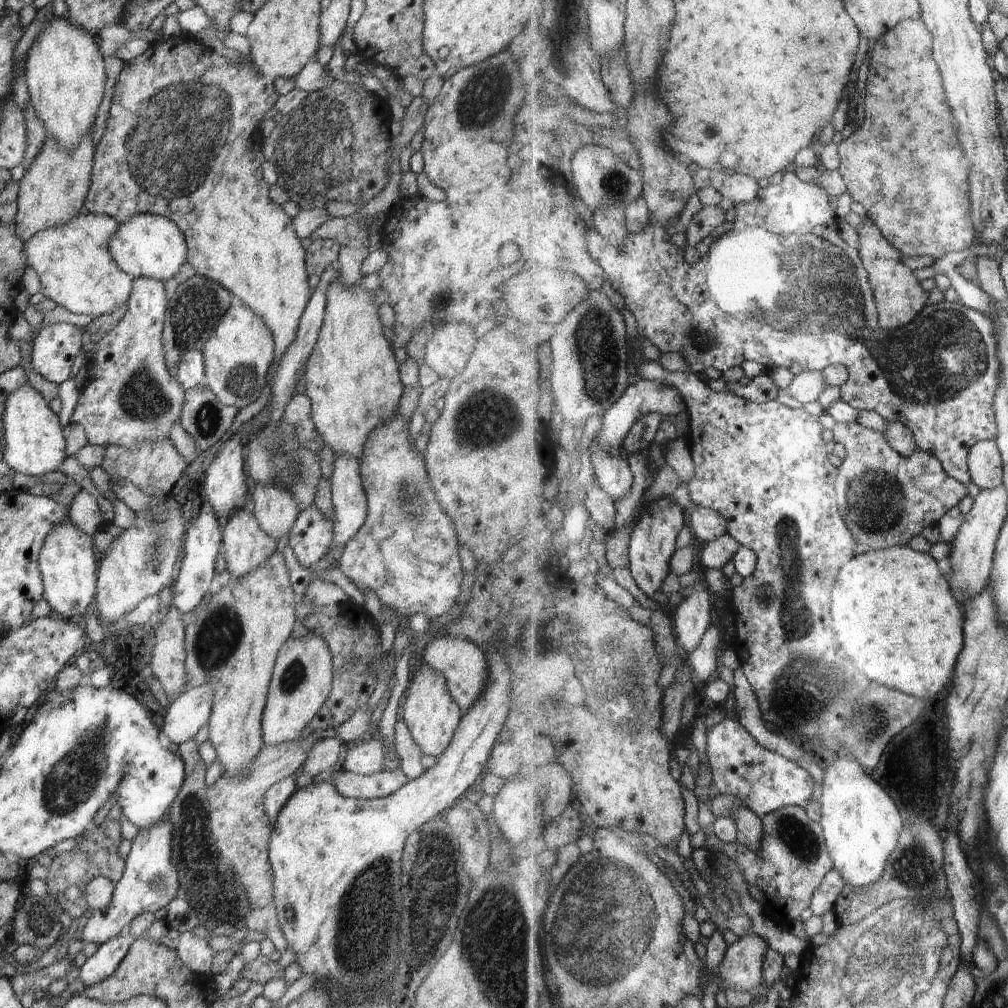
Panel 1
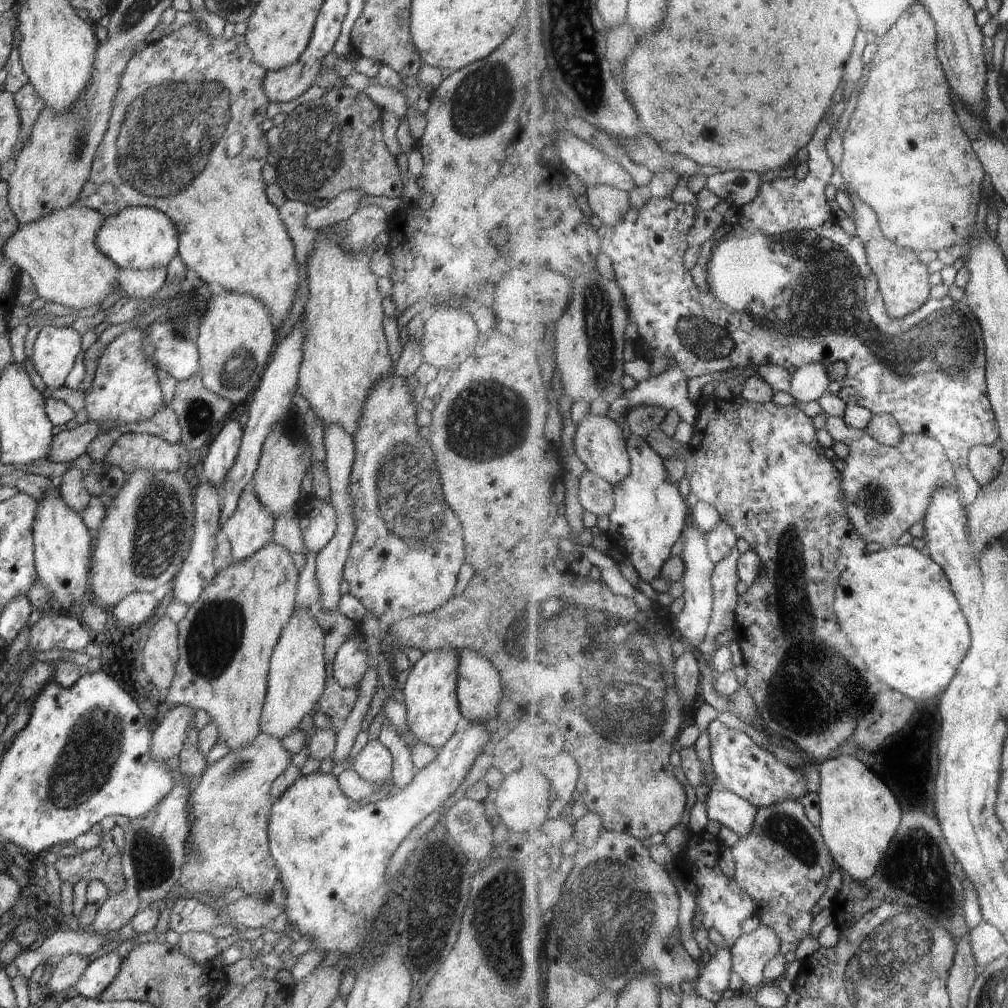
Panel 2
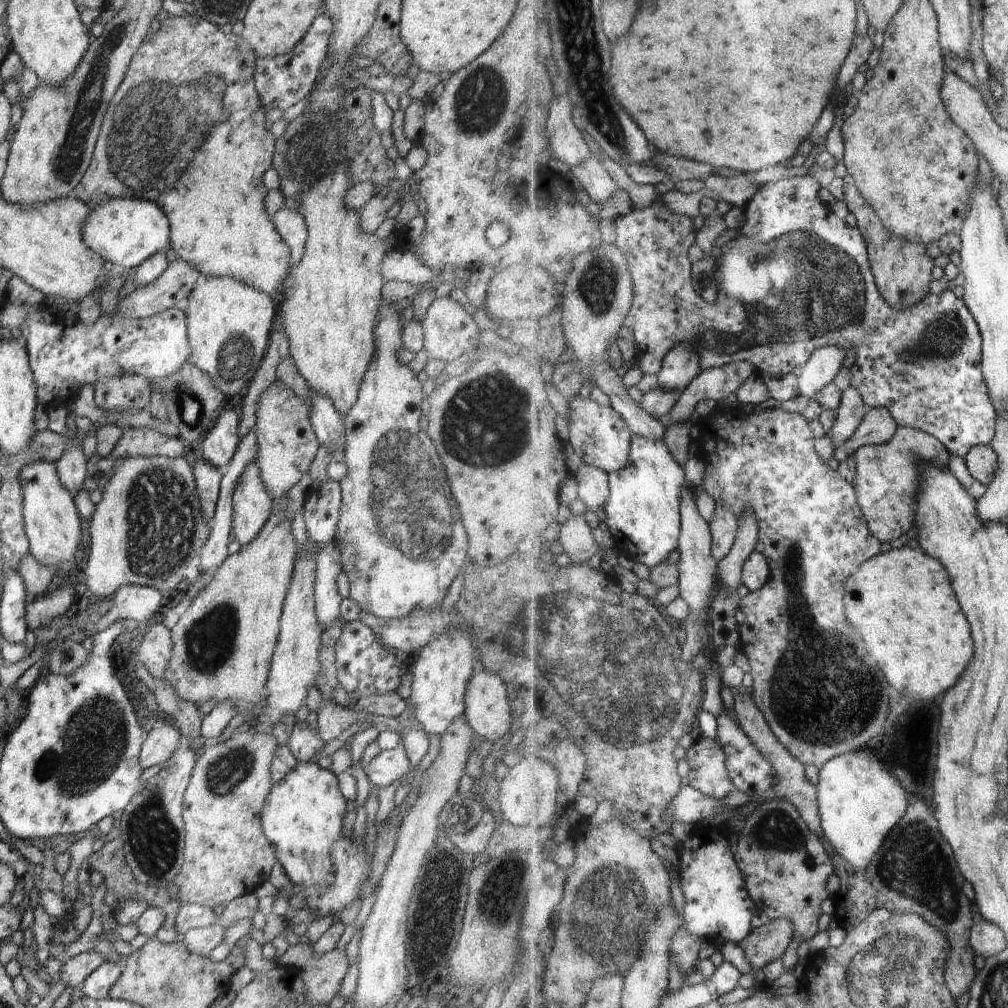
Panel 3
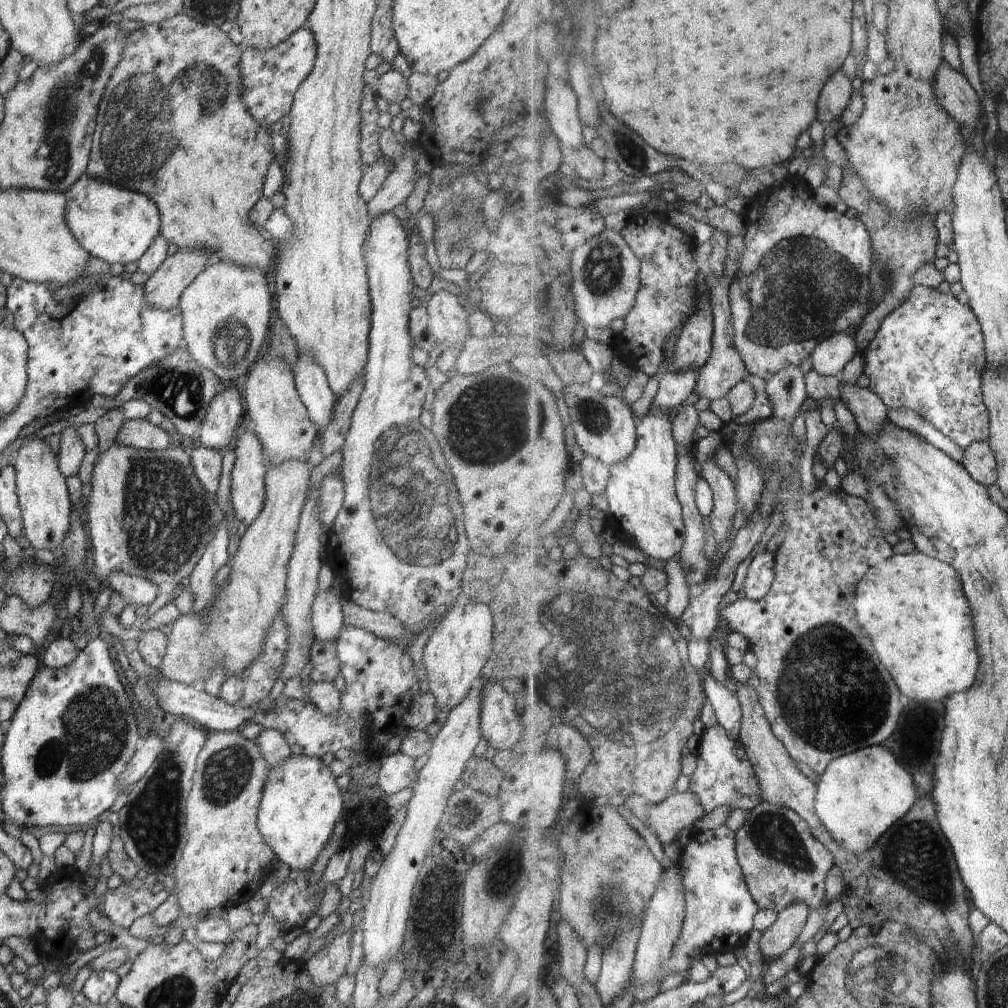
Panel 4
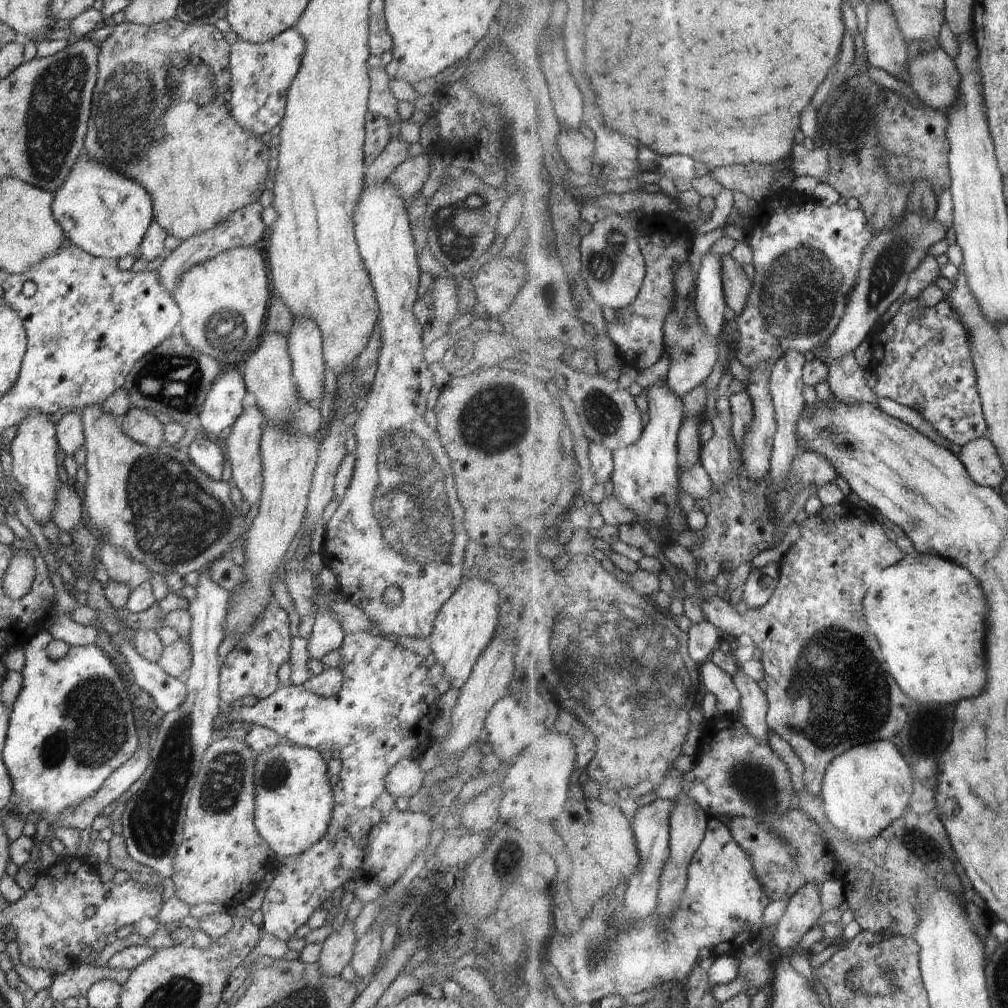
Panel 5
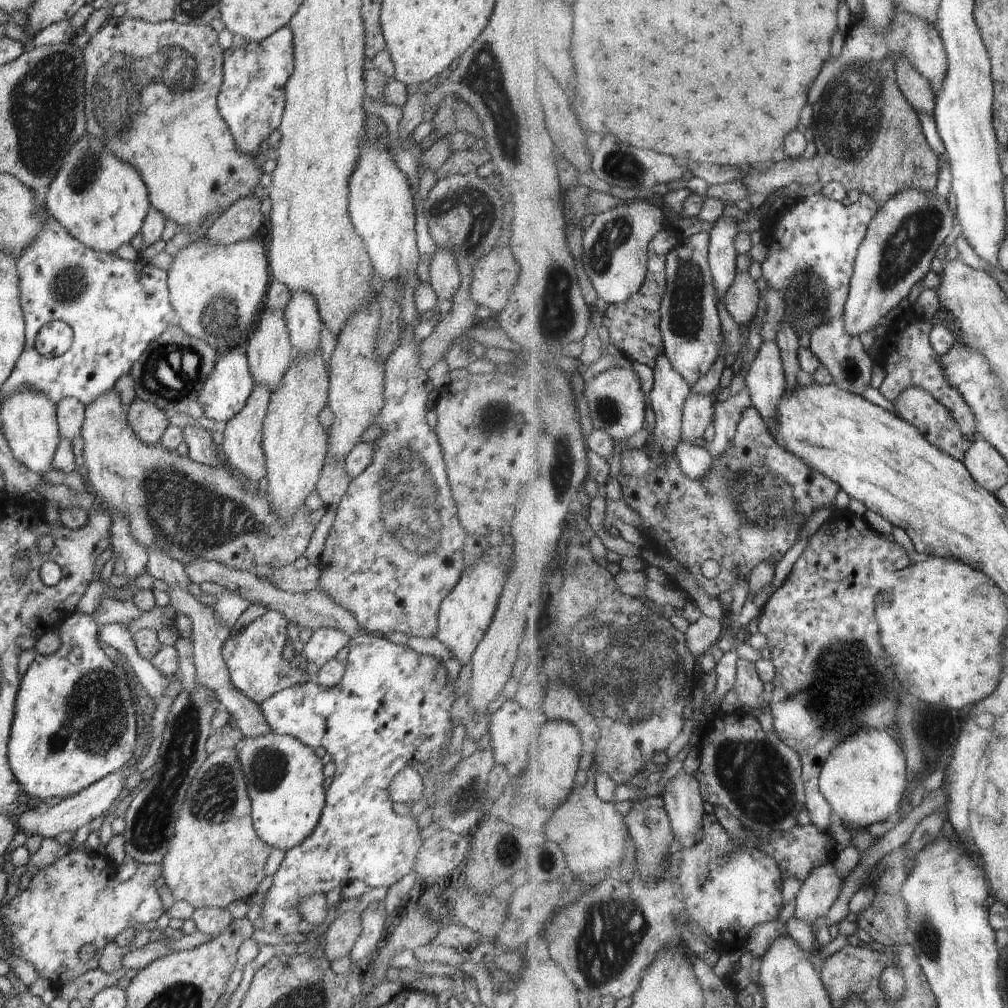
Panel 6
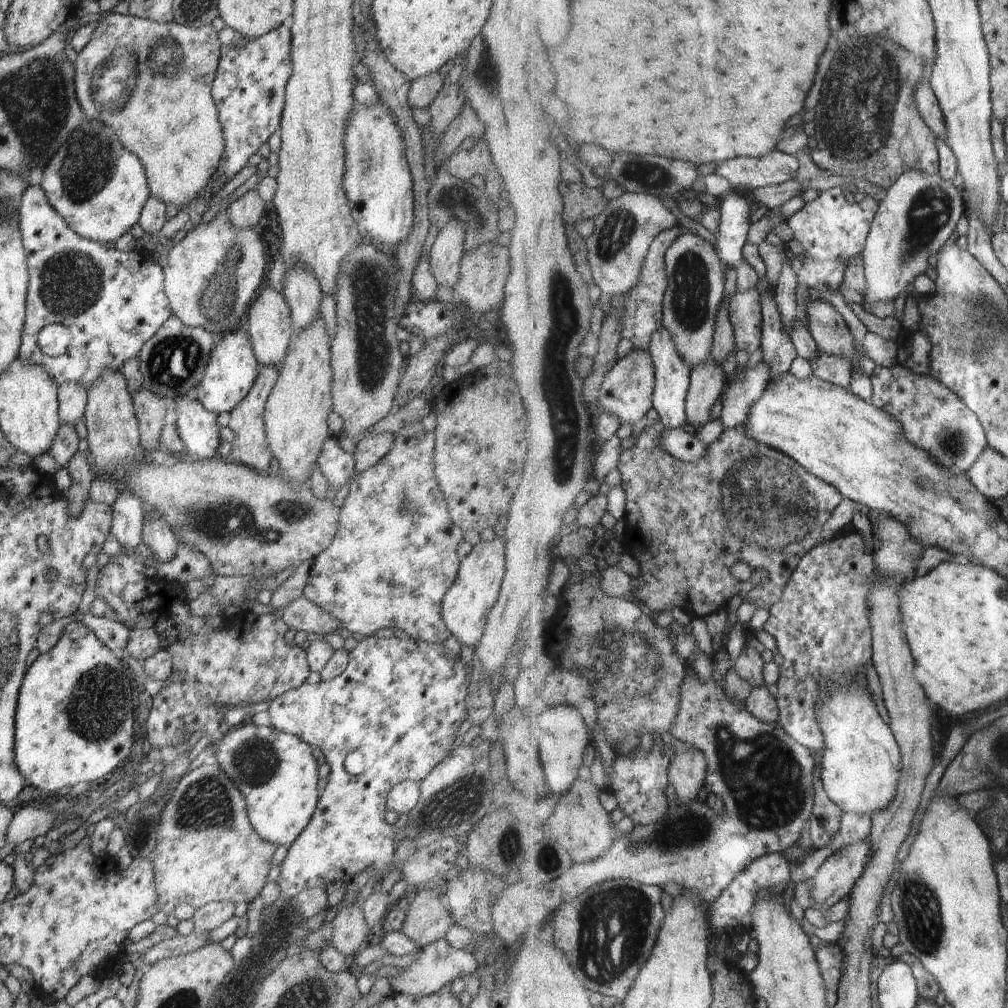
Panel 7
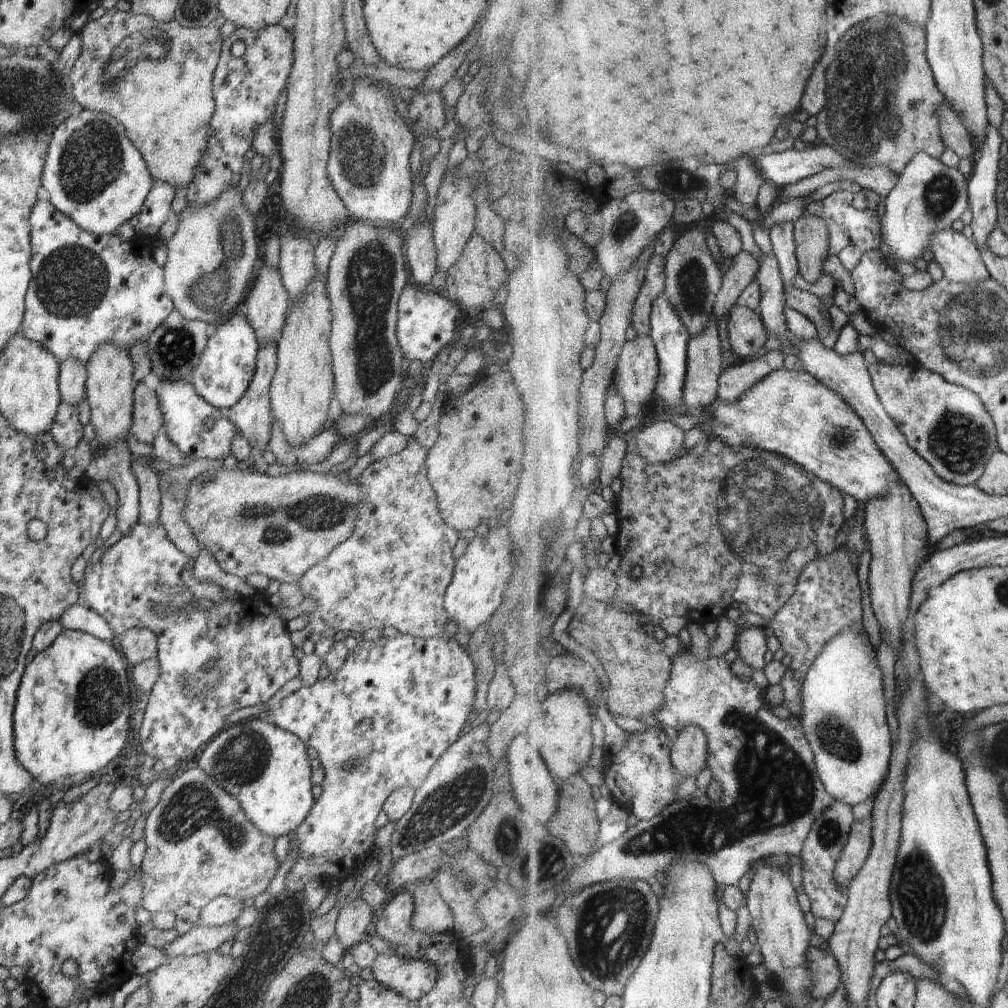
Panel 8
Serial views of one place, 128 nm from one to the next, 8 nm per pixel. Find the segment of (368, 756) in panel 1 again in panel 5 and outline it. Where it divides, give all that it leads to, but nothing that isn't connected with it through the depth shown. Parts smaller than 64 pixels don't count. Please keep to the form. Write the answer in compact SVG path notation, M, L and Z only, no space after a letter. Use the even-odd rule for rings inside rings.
M403 758L386 775L385 788L395 799L411 798L420 790L424 776L417 760Z

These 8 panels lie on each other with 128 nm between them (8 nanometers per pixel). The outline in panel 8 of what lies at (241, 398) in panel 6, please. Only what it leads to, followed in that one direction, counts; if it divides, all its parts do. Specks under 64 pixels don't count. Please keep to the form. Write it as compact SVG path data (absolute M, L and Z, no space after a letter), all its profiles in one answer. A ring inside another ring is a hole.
M242 310L235 312L224 324L211 327L210 338L200 362L190 370L190 381L198 396L218 410L232 408L244 396L254 376L258 349L254 329Z

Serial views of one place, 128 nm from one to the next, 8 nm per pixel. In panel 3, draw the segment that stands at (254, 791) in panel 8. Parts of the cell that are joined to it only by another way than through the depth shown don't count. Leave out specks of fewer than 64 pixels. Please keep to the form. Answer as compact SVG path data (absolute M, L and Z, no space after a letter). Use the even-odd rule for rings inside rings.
M303 762L299 763L296 768L292 768L280 782L273 784L272 789L266 802L264 802L264 808L260 814L260 821L262 824L262 831L266 836L266 839L271 843L271 847L274 850L276 859L280 862L284 868L284 872L294 884L298 886L298 890L304 893L305 895L305 904L304 906L308 907L311 910L315 911L317 918L324 918L324 916L332 916L332 920L335 922L342 922L338 915L351 903L354 901L362 901L359 897L359 892L365 886L365 883L368 882L369 875L371 874L371 864L373 862L374 854L368 856L366 854L366 842L364 836L363 841L352 841L351 838L354 837L354 832L351 836L345 837L342 833L342 823L344 818L347 815L347 801L344 799L344 796L340 793L338 778L329 770L322 769L319 765L314 764L314 762Z

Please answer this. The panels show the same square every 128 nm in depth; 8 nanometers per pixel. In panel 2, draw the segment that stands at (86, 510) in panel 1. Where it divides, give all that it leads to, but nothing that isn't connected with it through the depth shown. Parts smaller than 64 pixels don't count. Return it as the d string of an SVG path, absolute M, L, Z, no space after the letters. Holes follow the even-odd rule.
M72 462L61 477L59 488L62 500L76 514L84 512L84 508L88 506L88 500L92 496L84 487L83 480L85 476L82 474L79 466Z

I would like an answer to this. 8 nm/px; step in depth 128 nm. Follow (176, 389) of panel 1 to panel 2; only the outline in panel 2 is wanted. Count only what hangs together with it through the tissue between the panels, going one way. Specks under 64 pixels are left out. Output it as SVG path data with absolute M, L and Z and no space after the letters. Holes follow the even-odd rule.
M152 267L131 271L118 269L117 279L123 293L137 299L151 299L166 280L166 267ZM149 311L130 322L129 329L107 345L99 360L91 387L85 391L85 409L88 421L96 421L103 426L100 433L108 433L115 441L122 433L113 426L116 423L130 424L150 418L163 404L163 392L159 383L158 370L143 351L144 330L133 327Z

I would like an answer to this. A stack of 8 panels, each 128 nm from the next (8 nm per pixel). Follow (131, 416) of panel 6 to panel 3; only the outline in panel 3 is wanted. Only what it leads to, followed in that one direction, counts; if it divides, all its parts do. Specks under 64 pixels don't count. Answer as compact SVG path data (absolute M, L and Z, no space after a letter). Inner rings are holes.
M125 428L123 434L111 457L114 462L118 460L126 460L126 458L134 458L134 456L142 458L180 458L185 456L189 447L184 446L179 437L168 438L162 436L157 430L152 428Z

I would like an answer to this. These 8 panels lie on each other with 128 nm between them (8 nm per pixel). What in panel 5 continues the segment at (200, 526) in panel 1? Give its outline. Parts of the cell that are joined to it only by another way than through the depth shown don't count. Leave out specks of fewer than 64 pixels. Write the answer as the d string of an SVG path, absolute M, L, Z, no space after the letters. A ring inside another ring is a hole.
M198 436L186 448L190 460L210 478L219 481L226 456L220 442Z

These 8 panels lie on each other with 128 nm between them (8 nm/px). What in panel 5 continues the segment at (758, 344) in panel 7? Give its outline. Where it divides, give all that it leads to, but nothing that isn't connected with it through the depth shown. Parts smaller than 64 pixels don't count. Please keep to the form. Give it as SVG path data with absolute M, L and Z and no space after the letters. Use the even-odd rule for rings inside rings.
M734 255L725 256L725 289L730 308L739 316L749 305L754 284Z

